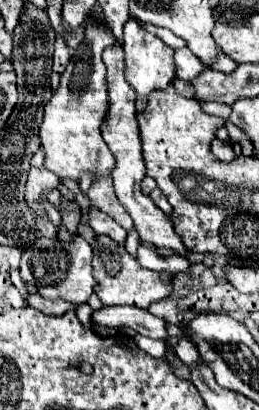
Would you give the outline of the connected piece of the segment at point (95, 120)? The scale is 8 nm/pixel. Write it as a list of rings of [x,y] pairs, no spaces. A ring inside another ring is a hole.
[[[89,23],[85,29],[83,43],[75,49],[71,63],[61,75],[61,85],[53,93],[45,107],[45,119],[41,123],[39,139],[45,151],[43,167],[61,179],[79,181],[83,173],[91,173],[93,179],[111,175],[115,167],[115,157],[103,141],[101,125],[109,111],[105,65],[101,53],[113,43],[113,37],[103,29],[103,25]]]

